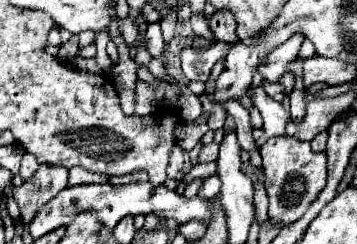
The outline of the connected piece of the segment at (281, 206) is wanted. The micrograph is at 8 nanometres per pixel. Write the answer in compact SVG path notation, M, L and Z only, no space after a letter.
M271 137L259 149L265 167L265 187L269 195L269 219L279 225L289 225L297 221L305 209L313 203L317 193L325 187L327 177L327 157L325 153L313 153L309 143L301 143L291 137Z

